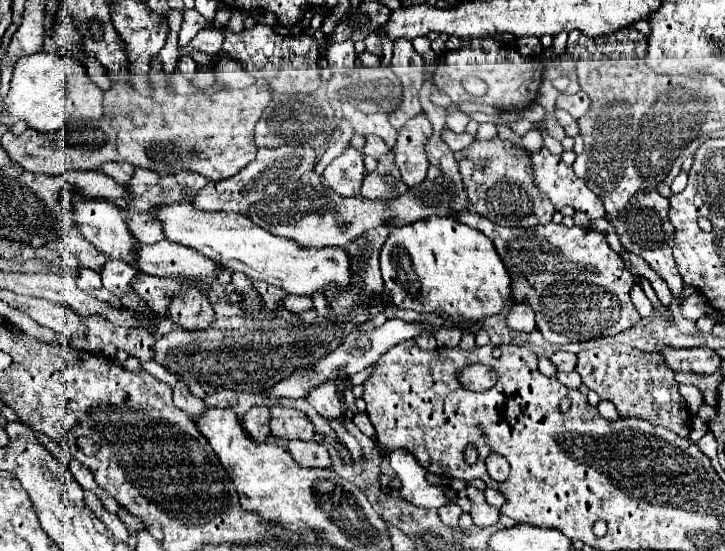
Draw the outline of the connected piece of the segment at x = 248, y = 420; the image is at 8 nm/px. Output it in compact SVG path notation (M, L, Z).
M266 406L250 408L242 418L242 426L256 442L264 442L270 436L270 408Z

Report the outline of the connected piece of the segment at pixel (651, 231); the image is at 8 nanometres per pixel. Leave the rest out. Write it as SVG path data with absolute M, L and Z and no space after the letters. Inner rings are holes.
M652 190L650 194L636 194L634 200L630 200L630 204L626 206L626 212L622 212L622 216L618 216L618 220L610 220L610 224L616 228L620 242L624 244L624 248L632 254L642 256L648 266L666 280L666 284L670 286L672 294L676 298L682 296L682 288L684 288L684 280L676 268L674 256L672 256L672 244L674 244L674 226L668 220L668 198L664 198L662 194L658 194L656 190Z

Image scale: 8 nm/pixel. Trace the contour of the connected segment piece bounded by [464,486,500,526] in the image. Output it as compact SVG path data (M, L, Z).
M466 486L464 492L466 492L466 496L472 500L472 510L470 510L470 514L472 514L474 524L478 524L478 526L492 526L492 524L498 522L498 518L500 518L498 508L488 506L488 502L484 500L482 490L478 490L476 486Z

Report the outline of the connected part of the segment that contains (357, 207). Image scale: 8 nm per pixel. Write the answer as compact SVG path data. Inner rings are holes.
M428 80L424 82L420 90L420 104L428 112L432 124L434 124L434 134L426 144L426 154L430 164L434 164L442 174L432 180L424 182L418 186L408 188L402 196L386 200L386 198L362 198L362 196L338 196L332 188L328 188L324 182L320 182L320 176L314 172L308 172L298 184L290 188L284 188L278 192L278 196L270 196L270 200L260 200L254 204L254 208L248 212L248 216L268 232L276 236L286 236L292 240L298 240L302 246L348 246L352 240L358 240L364 232L370 228L378 226L402 226L402 224L412 224L420 218L428 216L452 216L460 212L470 210L470 200L466 196L466 188L458 170L458 162L454 158L454 152L446 142L440 138L440 130L444 128L444 110L434 106L430 102L430 94L436 86Z

